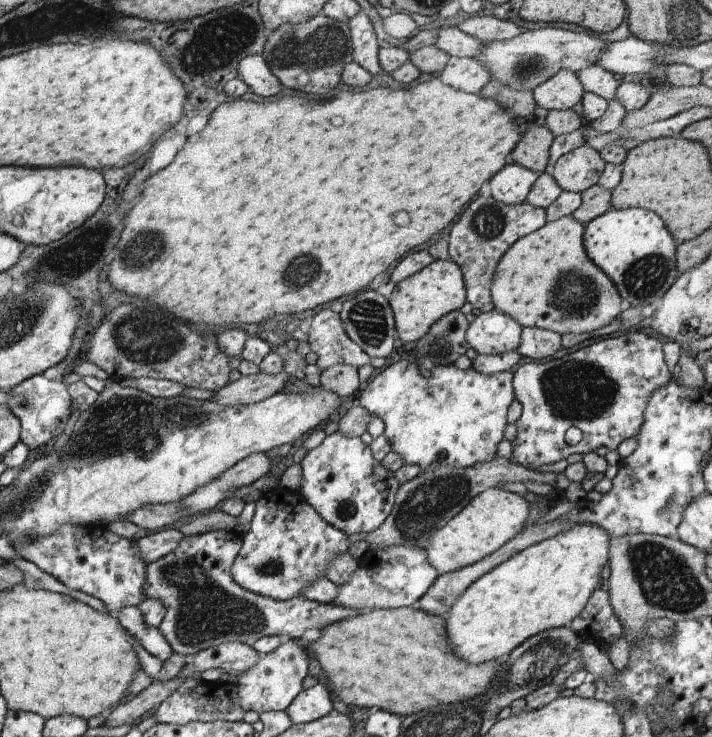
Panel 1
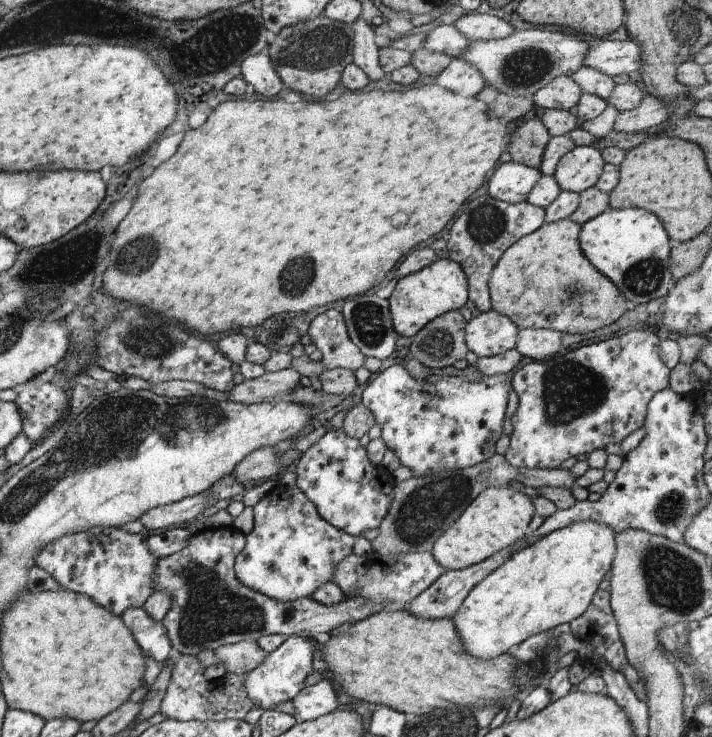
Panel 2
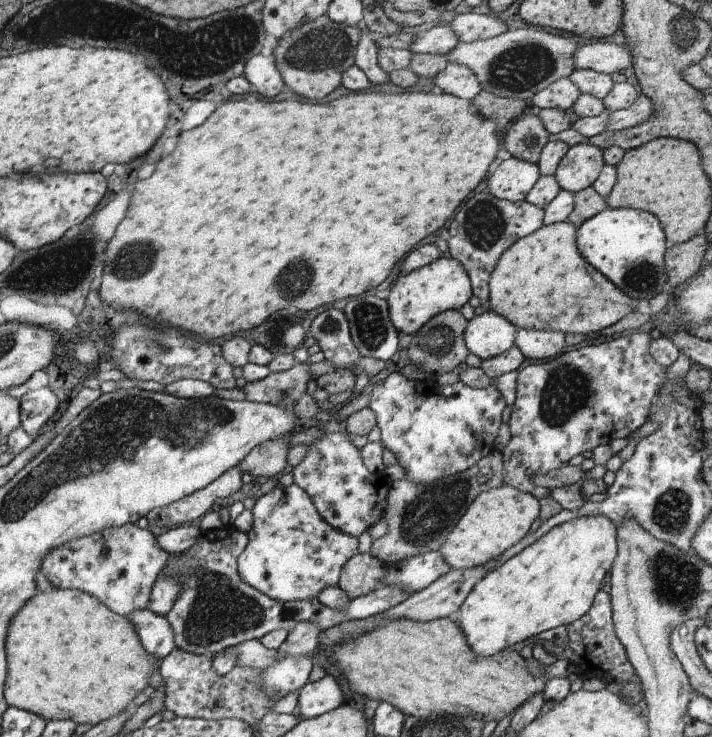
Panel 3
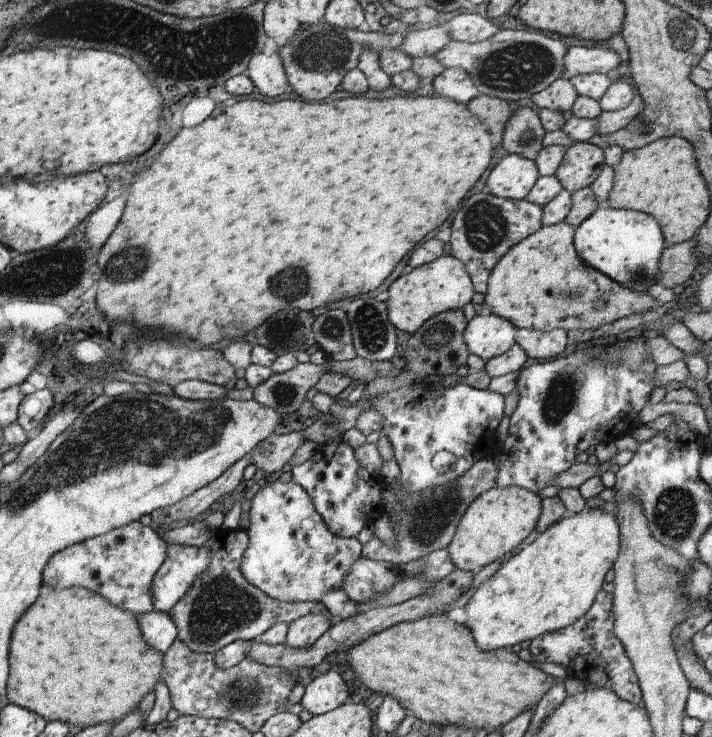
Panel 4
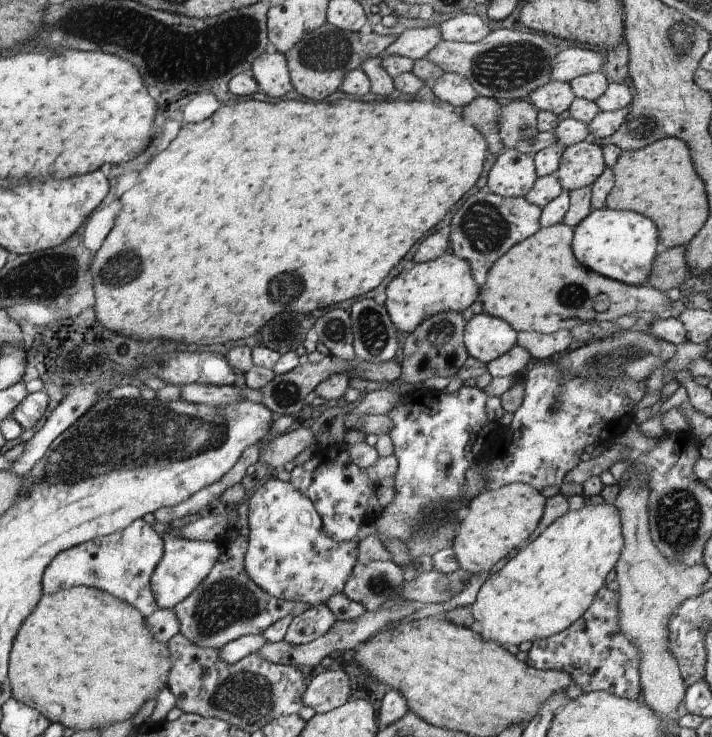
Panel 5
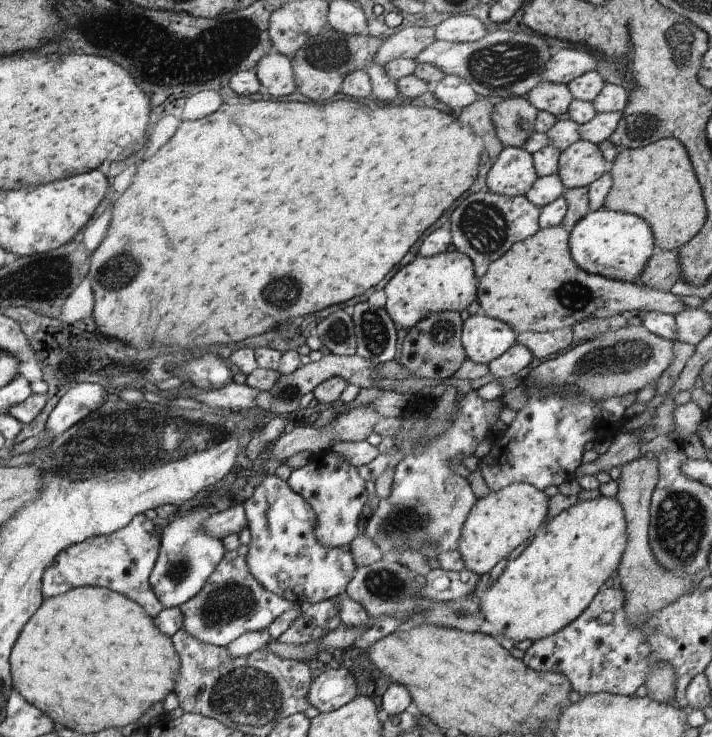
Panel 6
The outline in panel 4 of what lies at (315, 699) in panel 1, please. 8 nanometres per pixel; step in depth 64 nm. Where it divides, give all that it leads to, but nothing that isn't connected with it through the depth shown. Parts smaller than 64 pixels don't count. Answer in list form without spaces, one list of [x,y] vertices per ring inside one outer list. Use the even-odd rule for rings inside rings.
[[[333,669],[312,676],[305,686],[299,704],[312,715],[320,715],[342,705],[347,698],[347,686]]]

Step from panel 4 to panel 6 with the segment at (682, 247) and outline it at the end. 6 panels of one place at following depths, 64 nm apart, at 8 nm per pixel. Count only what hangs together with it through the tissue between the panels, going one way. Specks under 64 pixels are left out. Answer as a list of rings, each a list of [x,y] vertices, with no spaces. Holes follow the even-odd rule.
[[[656,250],[647,260],[643,274],[635,283],[651,289],[669,291],[675,283],[681,280],[677,253],[677,250]]]

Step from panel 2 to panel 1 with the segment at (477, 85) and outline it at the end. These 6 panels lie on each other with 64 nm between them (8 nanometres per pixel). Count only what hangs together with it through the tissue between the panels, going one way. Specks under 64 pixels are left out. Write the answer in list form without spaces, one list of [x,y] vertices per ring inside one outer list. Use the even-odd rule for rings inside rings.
[[[449,57],[437,76],[443,84],[464,93],[477,93],[491,78],[487,68],[471,57]]]

